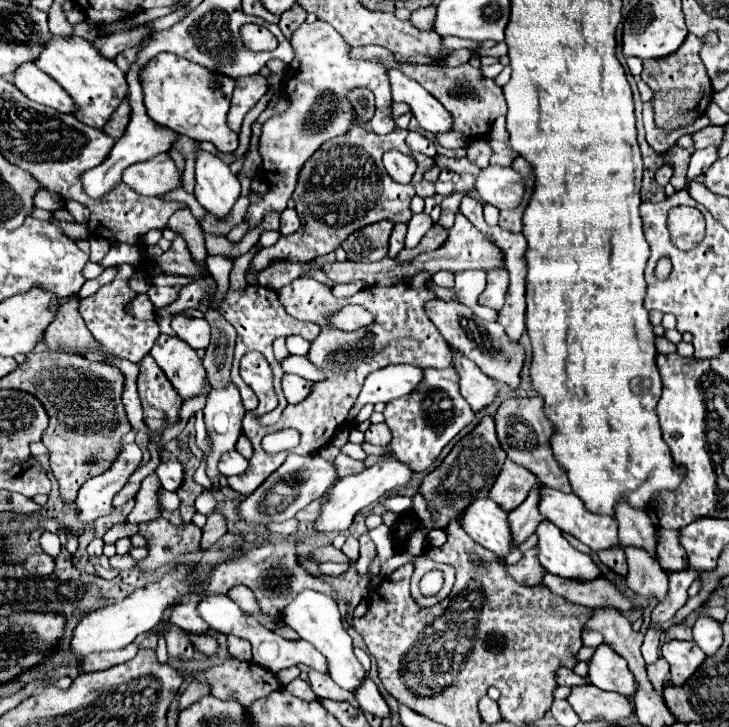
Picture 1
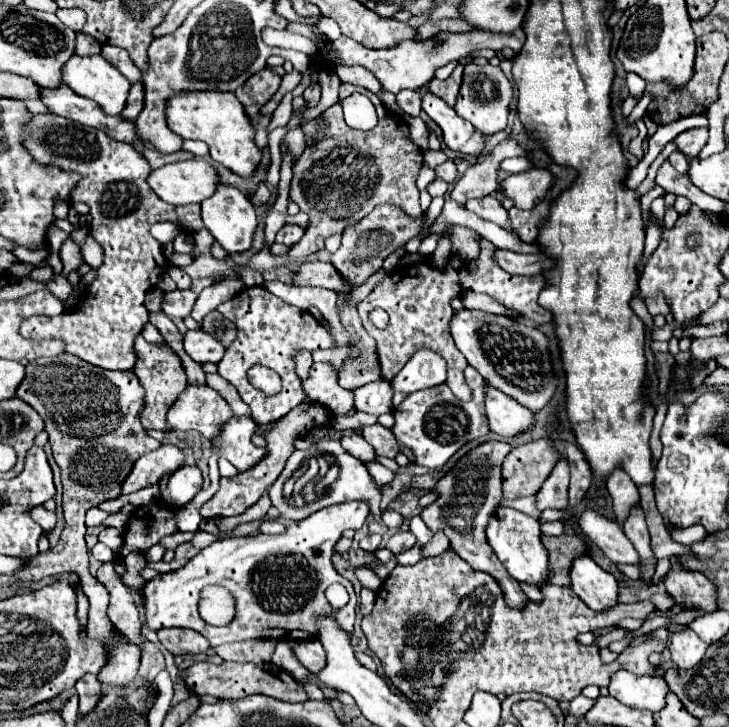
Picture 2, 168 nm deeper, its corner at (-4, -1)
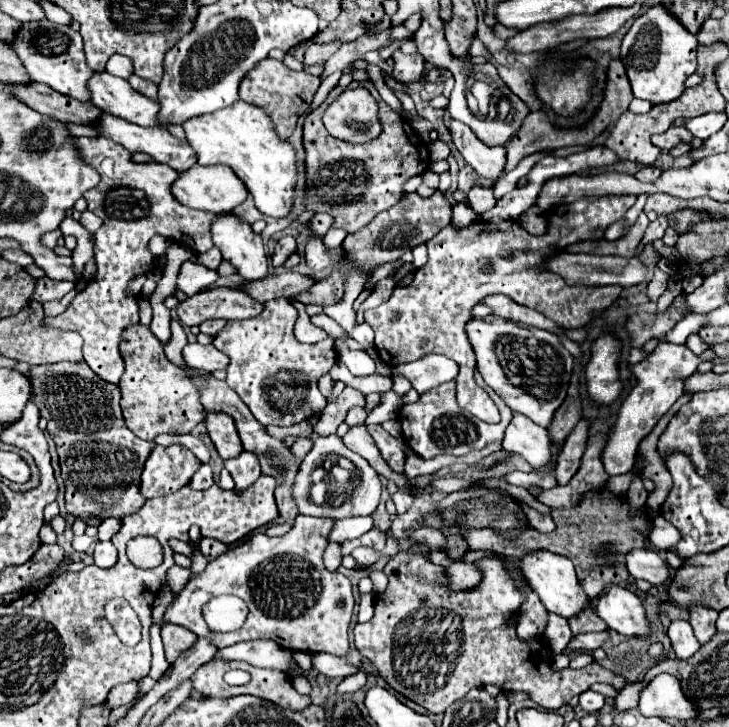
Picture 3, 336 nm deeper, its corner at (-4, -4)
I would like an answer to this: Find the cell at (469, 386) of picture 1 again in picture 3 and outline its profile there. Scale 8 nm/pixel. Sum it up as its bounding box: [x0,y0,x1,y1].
[503,414,561,470]

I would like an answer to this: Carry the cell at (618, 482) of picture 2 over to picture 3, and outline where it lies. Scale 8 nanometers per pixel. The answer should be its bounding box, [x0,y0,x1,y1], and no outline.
[601,344,701,476]

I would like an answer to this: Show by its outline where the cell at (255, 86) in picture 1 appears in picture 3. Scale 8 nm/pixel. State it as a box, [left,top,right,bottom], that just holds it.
[239,58,321,138]

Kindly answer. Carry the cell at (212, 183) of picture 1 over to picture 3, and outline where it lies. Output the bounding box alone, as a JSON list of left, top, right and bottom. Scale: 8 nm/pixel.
[213,214,267,280]

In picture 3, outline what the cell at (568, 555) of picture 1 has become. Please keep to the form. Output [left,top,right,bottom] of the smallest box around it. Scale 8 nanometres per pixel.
[597,586,651,638]

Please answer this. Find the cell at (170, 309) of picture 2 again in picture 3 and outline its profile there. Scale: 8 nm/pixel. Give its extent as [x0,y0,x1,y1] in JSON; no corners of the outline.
[177,288,263,326]

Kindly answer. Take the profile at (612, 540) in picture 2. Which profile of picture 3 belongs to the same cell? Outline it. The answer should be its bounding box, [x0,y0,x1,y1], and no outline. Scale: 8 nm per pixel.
[627,550,673,586]

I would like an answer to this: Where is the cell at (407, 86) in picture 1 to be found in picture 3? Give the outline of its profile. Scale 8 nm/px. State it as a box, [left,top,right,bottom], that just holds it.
[449,120,505,182]

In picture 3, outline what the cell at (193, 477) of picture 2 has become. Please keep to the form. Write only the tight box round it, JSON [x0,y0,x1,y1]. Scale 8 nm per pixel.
[189,464,213,490]

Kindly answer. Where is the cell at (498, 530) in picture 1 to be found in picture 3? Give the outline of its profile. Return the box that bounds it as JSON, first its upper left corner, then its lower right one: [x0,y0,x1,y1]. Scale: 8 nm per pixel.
[521,550,589,618]

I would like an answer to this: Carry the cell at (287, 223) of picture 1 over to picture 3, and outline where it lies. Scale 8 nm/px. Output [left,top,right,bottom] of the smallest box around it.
[273,236,295,266]

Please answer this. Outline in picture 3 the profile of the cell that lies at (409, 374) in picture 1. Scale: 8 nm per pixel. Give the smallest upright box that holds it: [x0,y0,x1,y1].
[391,354,459,394]

